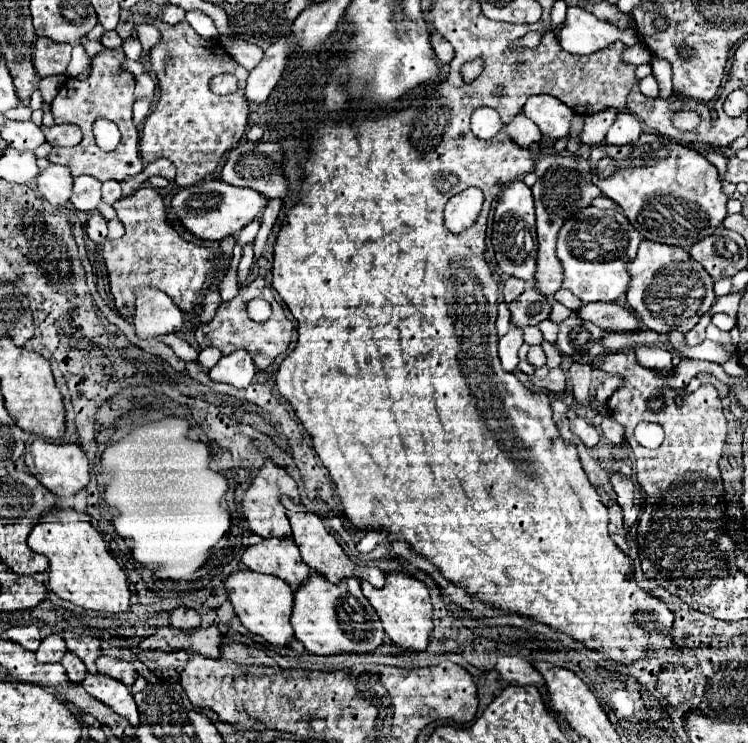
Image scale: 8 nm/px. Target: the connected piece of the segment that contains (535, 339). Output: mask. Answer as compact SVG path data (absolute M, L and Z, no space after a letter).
M525 326L523 332L525 332L525 342L527 342L529 346L533 346L533 344L541 344L541 342L545 340L543 334L541 334L541 330L539 330L537 326Z

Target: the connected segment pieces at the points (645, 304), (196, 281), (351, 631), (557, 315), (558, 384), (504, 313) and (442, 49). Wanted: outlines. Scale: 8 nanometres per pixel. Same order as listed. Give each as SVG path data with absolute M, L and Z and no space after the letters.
M643 240L639 244L637 258L629 264L629 274L629 306L635 310L635 314L649 330L661 334L669 330L689 332L715 302L713 280L709 278L707 270L679 246L665 246Z
M139 188L133 196L123 196L119 198L113 208L117 210L117 218L125 226L125 234L119 240L109 240L103 244L103 258L107 264L109 272L109 284L111 284L111 294L115 296L115 306L123 316L133 316L135 312L135 288L139 286L151 286L157 288L173 298L175 304L197 304L197 296L205 296L207 286L205 280L215 268L215 254L207 246L199 246L193 242L187 242L167 220L167 206L161 198L161 194L151 188Z
M313 572L295 590L291 626L295 638L311 654L335 654L335 652L373 652L385 640L381 620L369 600L363 596L357 578L341 578L337 584L329 582L323 574Z
M555 302L553 304L553 310L551 310L551 314L549 314L549 320L553 320L553 322L563 322L565 318L569 318L573 312L569 310L569 308L565 308L563 304L559 304L559 302Z
M555 368L555 370L549 370L549 373L545 378L539 378L532 376L532 381L537 388L541 390L547 390L547 392L563 393L566 391L566 377L563 374L561 368Z
M499 302L499 314L497 314L497 334L505 334L511 326L511 314L505 302Z
M431 32L431 44L433 44L433 50L435 50L435 54L437 54L439 60L443 60L445 64L449 64L449 62L453 60L453 56L455 56L453 48L449 46L447 40L443 40L443 38L437 36L435 32Z

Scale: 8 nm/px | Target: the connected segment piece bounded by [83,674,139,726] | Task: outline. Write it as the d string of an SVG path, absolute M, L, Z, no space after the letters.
M95 674L95 676L87 676L83 680L83 686L93 698L111 706L117 714L125 716L133 726L139 726L139 712L137 712L135 700L123 682L111 676Z

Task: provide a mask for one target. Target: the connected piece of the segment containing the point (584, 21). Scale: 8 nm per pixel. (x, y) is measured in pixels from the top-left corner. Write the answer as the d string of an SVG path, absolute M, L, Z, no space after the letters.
M569 6L567 18L559 32L559 44L563 50L571 54L593 54L613 42L625 42L627 46L637 44L635 30L629 28L625 32L609 26L609 22L601 22L587 10L577 6Z

